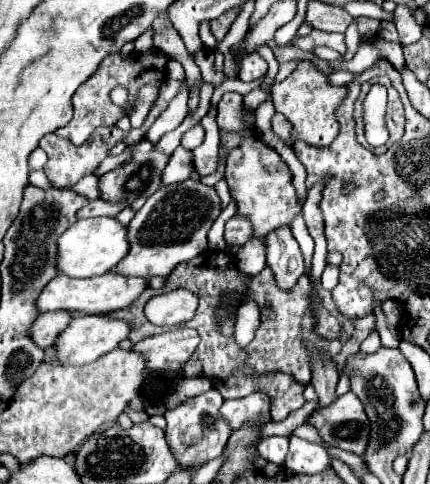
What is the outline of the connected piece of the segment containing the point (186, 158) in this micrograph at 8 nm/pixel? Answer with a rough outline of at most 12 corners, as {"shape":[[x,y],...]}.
{"shape":[[174,150],[162,174],[164,184],[176,184],[194,172],[194,154]]}

